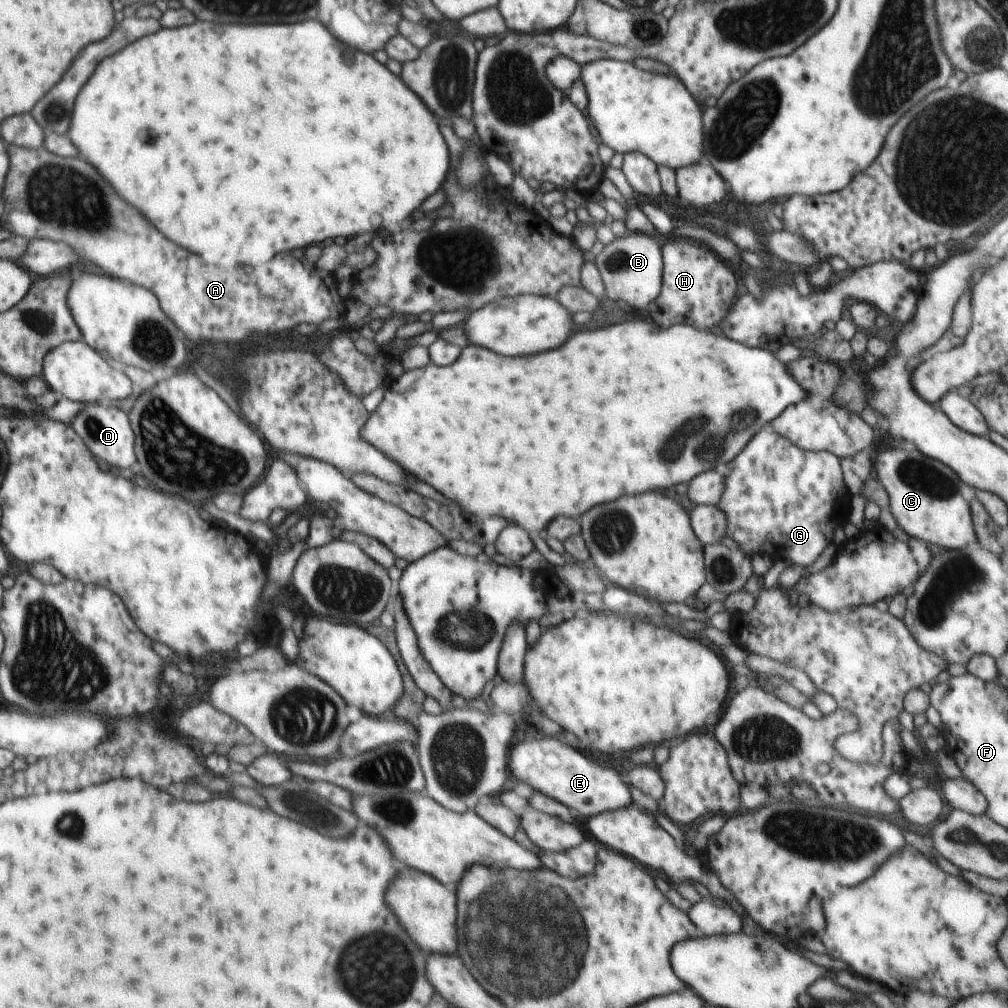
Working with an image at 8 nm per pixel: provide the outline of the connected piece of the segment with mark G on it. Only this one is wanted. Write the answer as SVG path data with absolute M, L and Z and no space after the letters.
M770 424L744 446L728 468L725 491L716 506L727 518L727 535L749 556L759 553L775 561L788 559L806 568L833 542L840 520L842 524L849 520L852 494L842 478L841 459L826 451L802 450L772 432Z

